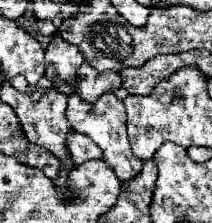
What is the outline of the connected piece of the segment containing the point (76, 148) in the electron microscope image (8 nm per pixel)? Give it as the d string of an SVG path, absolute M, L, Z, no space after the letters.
M70 133L70 153L76 161L76 165L82 165L90 159L102 159L102 151L98 149L98 145L94 141L90 141L90 137L82 135L82 133Z

